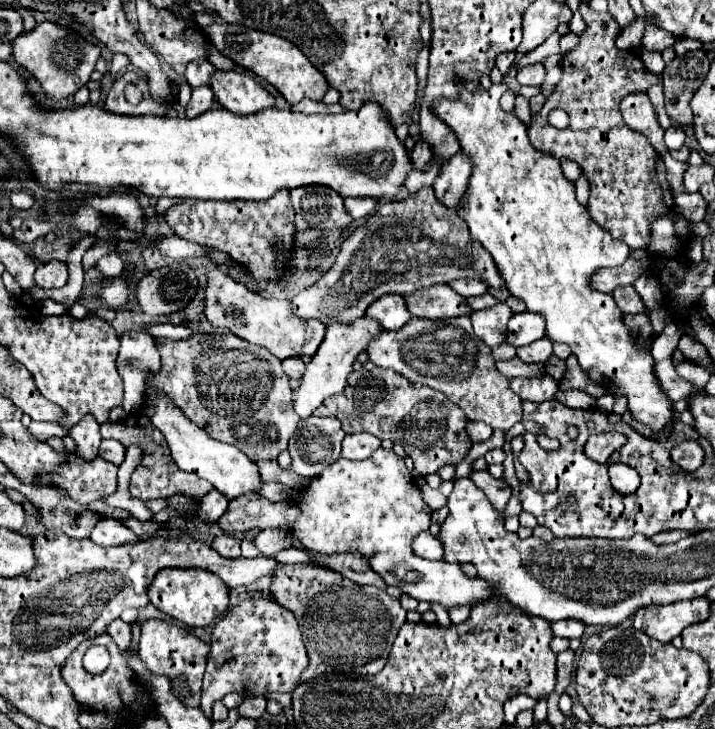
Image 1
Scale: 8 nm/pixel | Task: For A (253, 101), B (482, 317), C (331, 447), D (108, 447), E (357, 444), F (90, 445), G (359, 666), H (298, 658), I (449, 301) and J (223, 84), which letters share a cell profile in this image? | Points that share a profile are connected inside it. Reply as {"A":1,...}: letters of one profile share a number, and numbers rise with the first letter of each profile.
{"A":1,"B":2,"C":3,"D":4,"E":5,"F":6,"G":7,"H":8,"I":9,"J":1}

